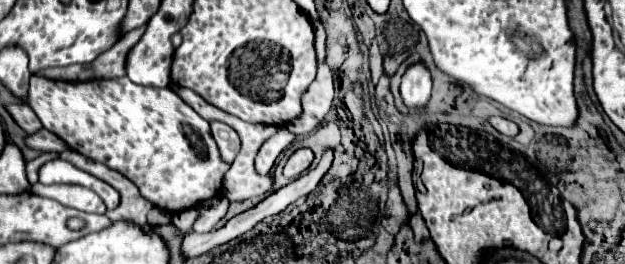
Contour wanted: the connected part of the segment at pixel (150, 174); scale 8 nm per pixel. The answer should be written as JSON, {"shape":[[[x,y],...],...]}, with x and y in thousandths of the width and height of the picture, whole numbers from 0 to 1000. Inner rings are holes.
{"shape":[[[50,284],[43,390],[72,489],[98,519],[117,572],[136,587],[139,602],[158,610],[210,678],[222,708],[226,739],[261,799],[286,807],[315,784],[318,769],[341,754],[354,731],[357,670],[370,625],[354,602],[334,466],[318,428],[312,428],[293,375],[286,375],[286,360],[270,330],[248,337],[213,322],[206,292],[107,314]]]}

